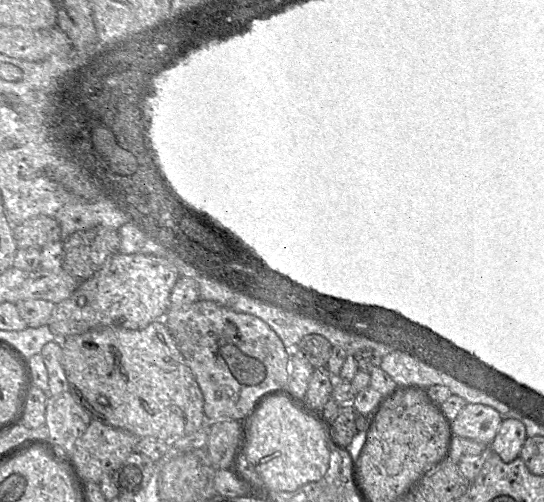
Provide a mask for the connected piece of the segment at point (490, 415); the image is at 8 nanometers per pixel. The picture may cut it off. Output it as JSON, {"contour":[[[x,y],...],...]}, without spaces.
{"contour":[[[466,404],[452,424],[452,434],[490,445],[502,422],[499,413],[482,404]]]}

